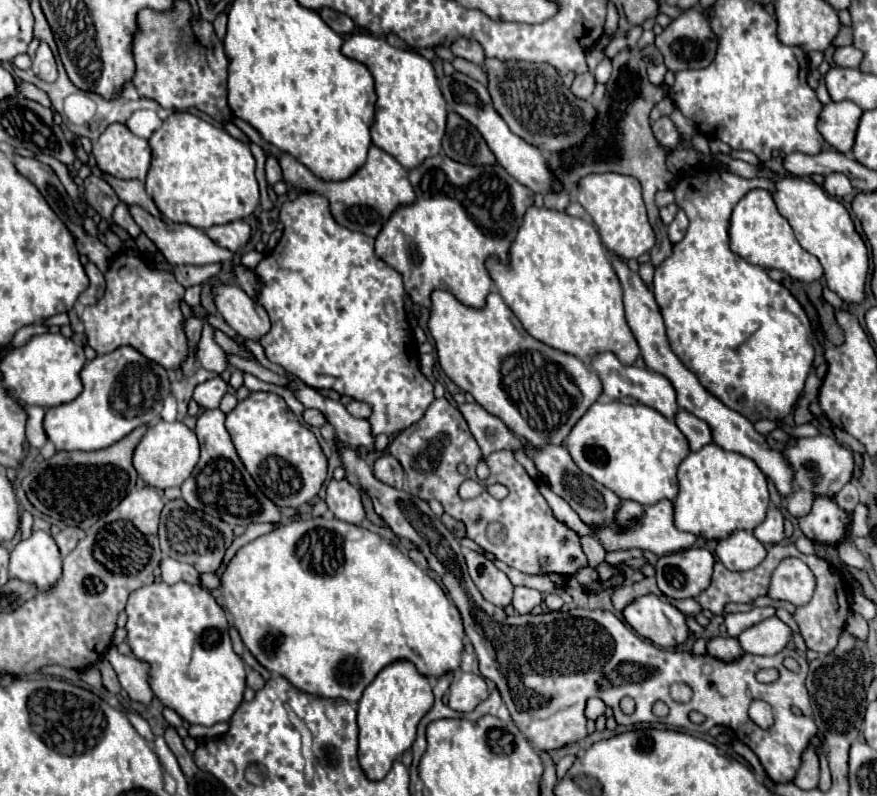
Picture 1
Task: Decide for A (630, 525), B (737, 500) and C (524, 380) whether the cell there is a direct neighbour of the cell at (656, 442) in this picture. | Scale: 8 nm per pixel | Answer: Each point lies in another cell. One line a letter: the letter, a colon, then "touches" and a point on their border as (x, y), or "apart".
A: touches (647, 504)
B: touches (677, 476)
C: touches (580, 418)

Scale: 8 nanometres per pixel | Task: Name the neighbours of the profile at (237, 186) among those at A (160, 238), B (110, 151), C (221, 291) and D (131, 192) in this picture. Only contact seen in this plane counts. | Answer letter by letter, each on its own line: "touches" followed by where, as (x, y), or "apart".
A: touches (183, 224)
B: touches (150, 160)
C: apart
D: touches (153, 201)

